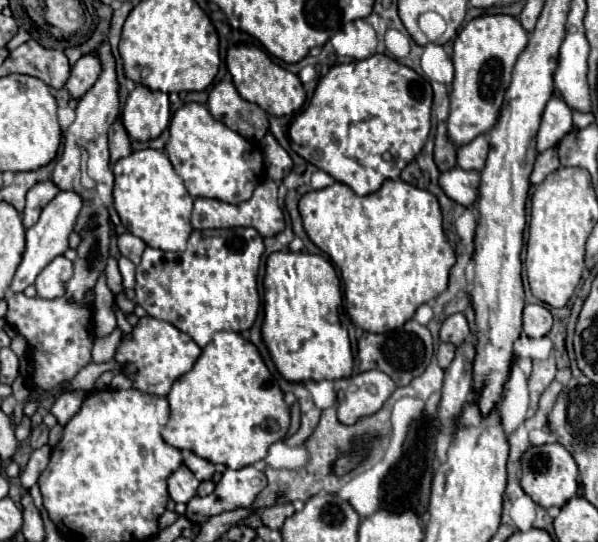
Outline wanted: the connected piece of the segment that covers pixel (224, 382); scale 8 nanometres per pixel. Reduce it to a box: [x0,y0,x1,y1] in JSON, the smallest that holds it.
[163,330,291,468]

